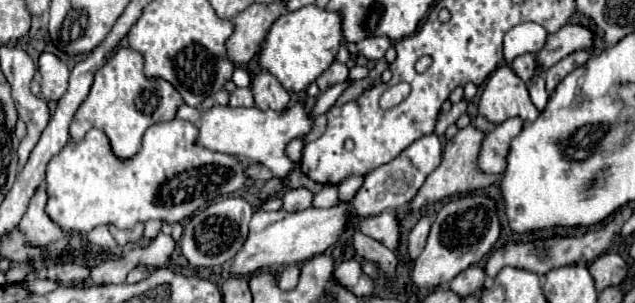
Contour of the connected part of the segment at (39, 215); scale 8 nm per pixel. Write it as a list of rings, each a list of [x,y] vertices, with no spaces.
[[[45,189],[35,191],[29,209],[19,223],[19,229],[25,233],[29,245],[49,245],[63,237],[61,227],[57,227],[57,223],[49,219],[45,203],[47,203],[47,191]]]

